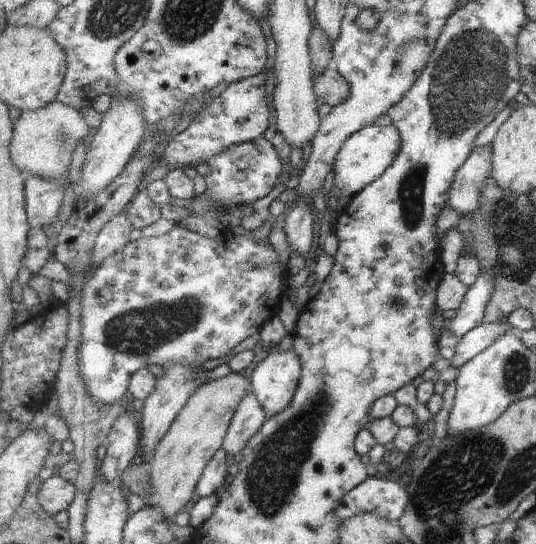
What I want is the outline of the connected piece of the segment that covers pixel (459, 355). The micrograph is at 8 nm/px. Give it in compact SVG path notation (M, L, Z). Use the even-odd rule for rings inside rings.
M509 321L478 325L462 337L461 343L457 346L456 357L450 359L451 365L460 369L463 364L493 345L504 333L513 329L515 327Z

